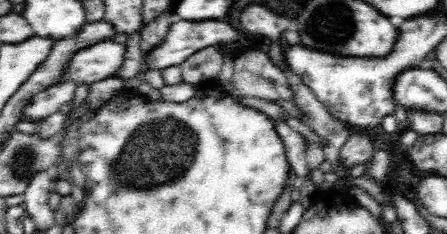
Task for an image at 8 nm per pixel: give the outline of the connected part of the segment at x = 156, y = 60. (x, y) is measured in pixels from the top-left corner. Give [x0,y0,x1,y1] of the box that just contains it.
[145,20,239,71]

